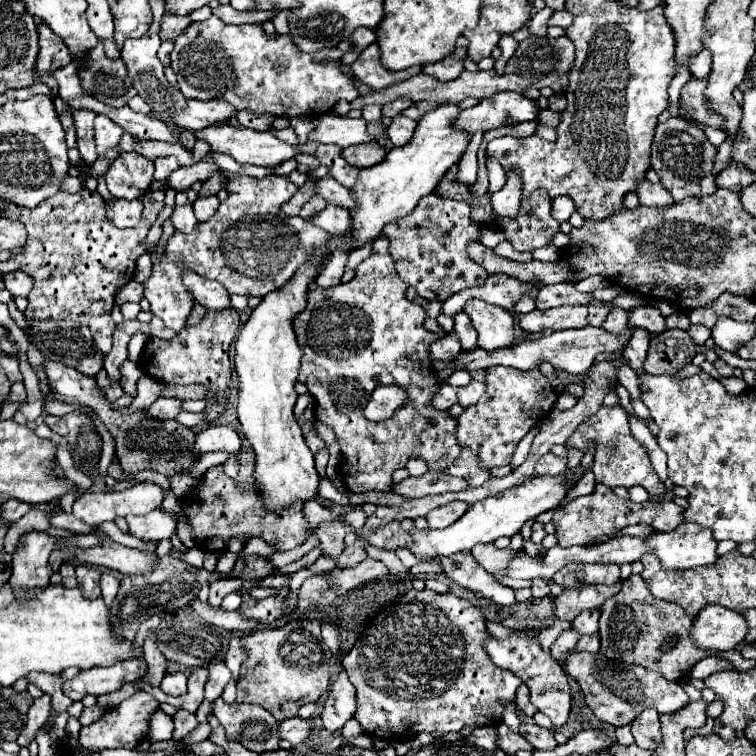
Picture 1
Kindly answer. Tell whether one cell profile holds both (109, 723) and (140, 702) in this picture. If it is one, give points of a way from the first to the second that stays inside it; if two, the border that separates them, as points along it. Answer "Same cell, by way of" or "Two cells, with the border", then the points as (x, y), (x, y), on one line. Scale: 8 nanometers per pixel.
Same cell, by way of (125, 717)

